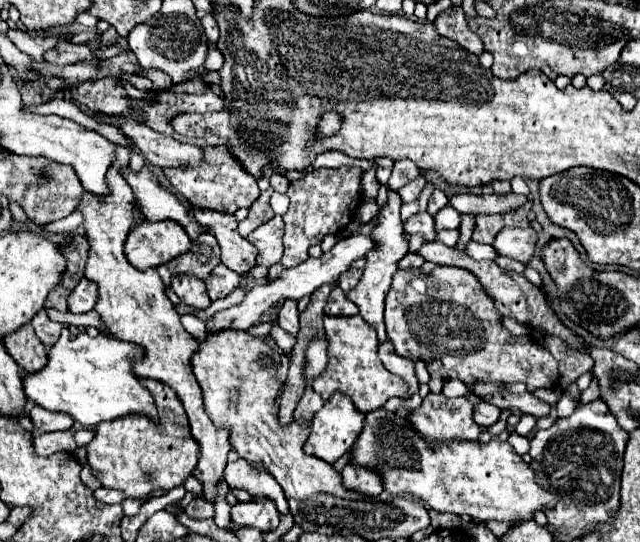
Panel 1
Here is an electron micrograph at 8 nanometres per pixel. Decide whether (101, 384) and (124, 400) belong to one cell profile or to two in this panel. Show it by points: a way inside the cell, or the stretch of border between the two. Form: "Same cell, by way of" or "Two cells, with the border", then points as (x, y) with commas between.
Same cell, by way of (113, 390)

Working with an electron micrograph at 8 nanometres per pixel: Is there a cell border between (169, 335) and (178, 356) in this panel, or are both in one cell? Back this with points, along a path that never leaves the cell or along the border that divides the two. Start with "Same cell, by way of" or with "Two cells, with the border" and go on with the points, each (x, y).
Same cell, by way of (175, 343)

